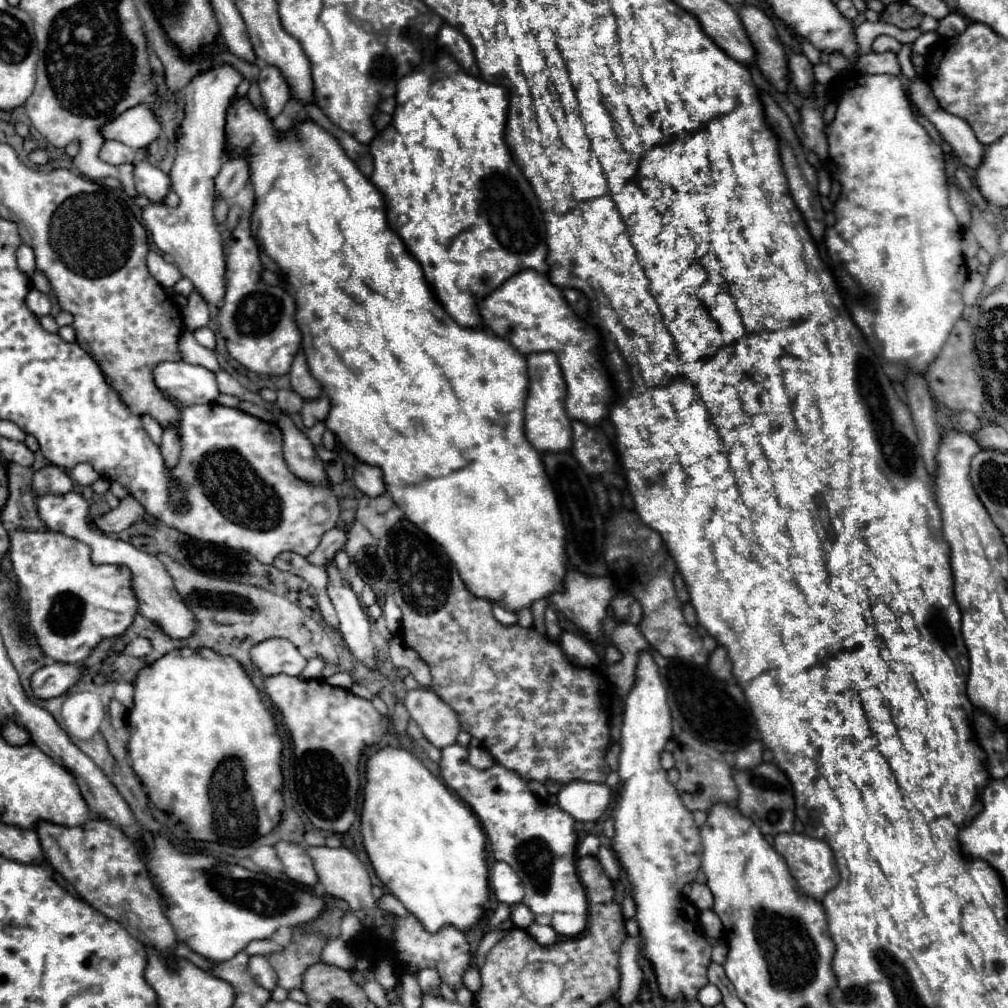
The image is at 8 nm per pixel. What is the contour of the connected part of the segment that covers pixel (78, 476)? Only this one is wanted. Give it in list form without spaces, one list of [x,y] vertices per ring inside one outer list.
[[[77,464],[69,474],[71,474],[71,478],[73,478],[77,484],[81,484],[81,486],[93,484],[95,480],[99,480],[99,478],[101,478],[101,476],[93,470],[93,466],[91,466],[91,464]]]

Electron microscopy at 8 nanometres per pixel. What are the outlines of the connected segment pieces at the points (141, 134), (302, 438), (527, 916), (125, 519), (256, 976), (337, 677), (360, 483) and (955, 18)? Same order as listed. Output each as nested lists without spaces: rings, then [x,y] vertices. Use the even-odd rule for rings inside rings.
[[[139,104],[109,120],[99,132],[105,140],[119,140],[131,148],[145,148],[159,136],[161,126],[149,108]]]
[[[279,420],[277,426],[283,432],[283,454],[289,470],[301,480],[323,486],[329,484],[325,468],[317,458],[309,438],[303,432],[299,432],[291,420]]]
[[[521,902],[521,904],[513,904],[511,906],[511,922],[517,926],[517,928],[529,928],[529,924],[533,924],[535,916],[533,912],[529,912],[529,908]]]
[[[125,496],[117,508],[113,508],[111,512],[103,514],[101,518],[97,518],[95,526],[101,532],[107,534],[115,534],[115,532],[123,532],[127,530],[131,524],[143,520],[147,516],[145,508],[141,508],[141,502],[135,500],[133,496]]]
[[[251,956],[249,958],[249,974],[259,986],[265,986],[267,990],[273,990],[277,986],[277,974],[273,972],[271,964],[265,956]]]
[[[337,672],[331,678],[325,678],[325,682],[333,684],[333,686],[339,686],[339,688],[351,688],[351,684],[353,684],[353,680],[347,672]]]
[[[357,464],[353,480],[355,480],[355,486],[367,496],[381,496],[385,492],[383,474],[381,474],[381,470],[377,466]]]
[[[951,12],[951,14],[947,14],[945,18],[939,20],[939,26],[937,26],[935,32],[937,32],[941,38],[953,38],[953,36],[961,34],[961,32],[965,30],[965,26],[967,26],[965,16],[961,16],[961,14],[957,14],[957,12]]]

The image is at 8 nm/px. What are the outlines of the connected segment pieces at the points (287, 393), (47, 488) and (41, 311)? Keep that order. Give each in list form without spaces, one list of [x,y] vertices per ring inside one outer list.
[[[277,390],[277,406],[283,412],[297,414],[297,412],[301,412],[303,398],[297,392],[293,392],[293,390]]]
[[[53,464],[43,466],[33,474],[33,490],[37,494],[65,494],[73,488],[69,474]]]
[[[31,288],[31,292],[27,294],[27,308],[35,314],[35,316],[49,316],[51,312],[51,300],[47,294],[39,292],[37,288]]]

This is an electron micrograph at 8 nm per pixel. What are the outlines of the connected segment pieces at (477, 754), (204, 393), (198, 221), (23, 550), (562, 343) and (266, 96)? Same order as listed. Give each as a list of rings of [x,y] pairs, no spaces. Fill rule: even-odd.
[[[469,748],[469,764],[475,768],[489,768],[495,764],[495,760],[489,756],[485,748]]]
[[[161,362],[153,368],[155,386],[179,410],[195,404],[215,402],[219,390],[215,374],[207,368],[179,362]]]
[[[215,64],[207,72],[197,74],[183,88],[185,118],[179,128],[177,155],[170,172],[172,189],[181,193],[181,204],[177,208],[147,204],[141,210],[145,228],[151,232],[155,246],[171,254],[177,268],[183,276],[189,278],[201,296],[213,304],[221,306],[225,294],[225,258],[223,258],[223,240],[213,218],[213,180],[223,164],[223,126],[225,110],[231,102],[231,96],[237,90],[237,84],[243,76],[231,64]]]
[[[11,530],[11,564],[13,572],[19,580],[22,604],[35,638],[41,646],[41,652],[55,662],[77,664],[97,646],[101,638],[111,638],[123,634],[137,612],[137,600],[129,584],[129,570],[123,566],[95,566],[89,558],[89,548],[73,538],[61,536],[59,532],[27,532],[27,530]]]
[[[521,270],[505,280],[491,294],[481,298],[477,308],[483,326],[493,334],[507,338],[519,354],[559,354],[557,358],[563,370],[563,378],[567,382],[565,410],[569,418],[581,420],[589,426],[601,422],[613,402],[613,384],[609,380],[607,368],[603,366],[599,332],[575,316],[561,290],[553,286],[545,274],[539,274],[535,270]]]
[[[265,64],[261,68],[257,82],[259,82],[259,88],[261,88],[261,96],[263,96],[263,104],[267,108],[267,114],[271,118],[275,118],[283,110],[287,100],[291,98],[291,88],[289,88],[287,80],[279,72],[279,68]]]

